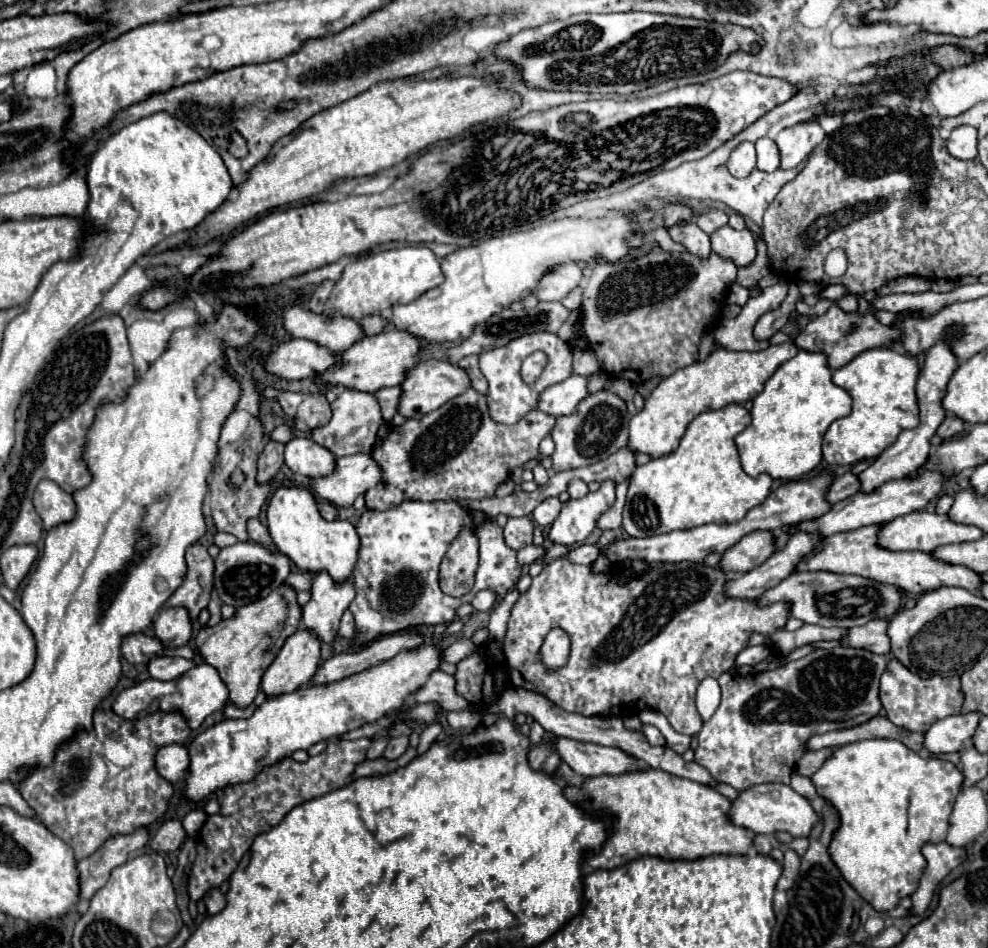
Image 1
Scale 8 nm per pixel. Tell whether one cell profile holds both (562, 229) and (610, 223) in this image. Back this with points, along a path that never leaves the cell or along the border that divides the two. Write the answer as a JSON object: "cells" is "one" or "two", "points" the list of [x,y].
{"cells":"one","points":[[586,228]]}

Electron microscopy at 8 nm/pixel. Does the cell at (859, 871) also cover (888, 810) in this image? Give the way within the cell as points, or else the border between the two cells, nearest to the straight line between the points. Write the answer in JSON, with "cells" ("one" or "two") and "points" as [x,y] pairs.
{"cells":"one","points":[[893,828]]}

